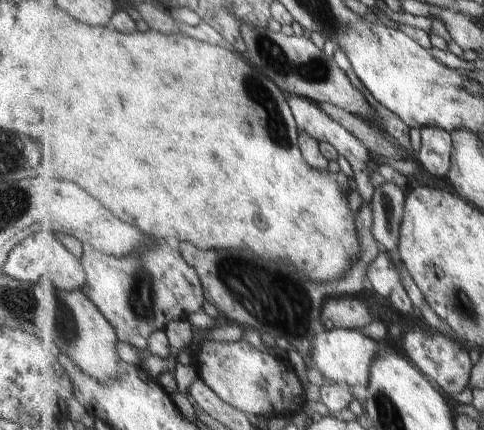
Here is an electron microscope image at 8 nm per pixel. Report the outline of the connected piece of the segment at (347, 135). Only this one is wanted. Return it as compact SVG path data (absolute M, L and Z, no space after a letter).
M288 95L288 102L297 122L300 131L306 131L313 136L319 142L330 143L337 148L337 151L345 157L345 159L352 166L354 172L354 180L357 184L356 189L361 198L359 208L363 208L371 202L373 198L373 192L375 188L371 186L371 180L369 180L369 168L367 168L367 160L369 159L369 152L367 148L357 139L347 128L344 128L337 120L331 119L319 106L319 104L301 97L298 95Z

